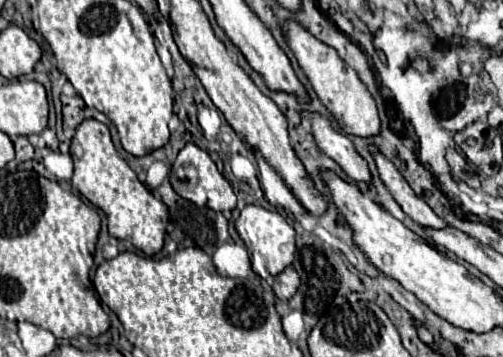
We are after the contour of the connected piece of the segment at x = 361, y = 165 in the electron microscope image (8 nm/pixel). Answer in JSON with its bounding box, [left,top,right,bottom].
[302,112,372,190]

